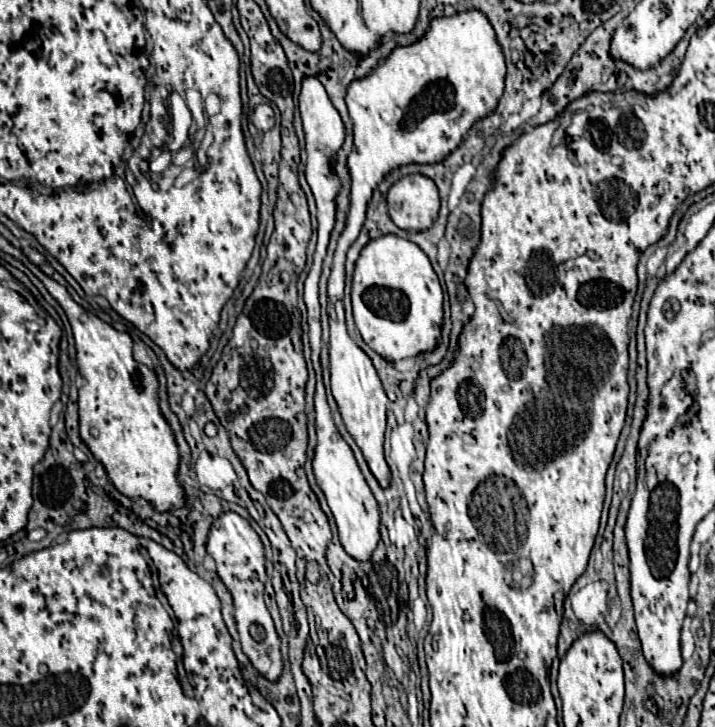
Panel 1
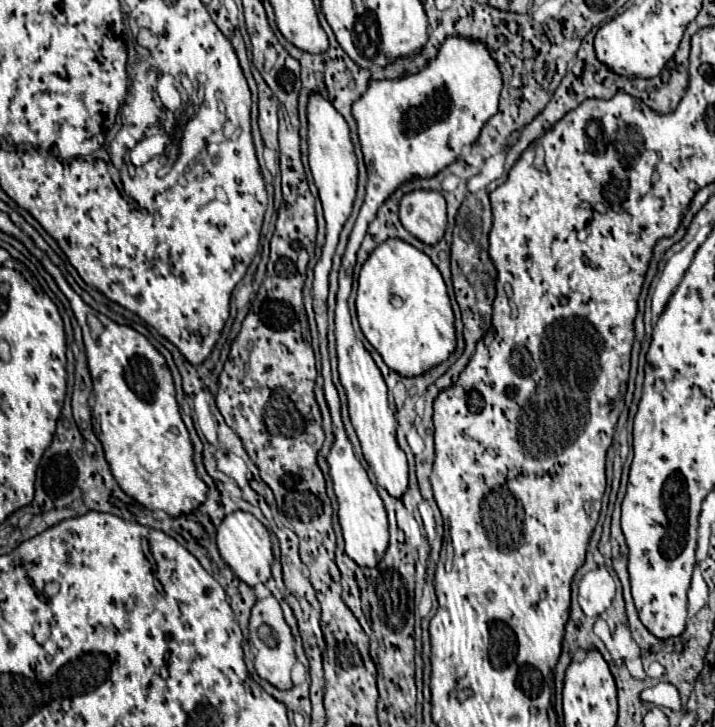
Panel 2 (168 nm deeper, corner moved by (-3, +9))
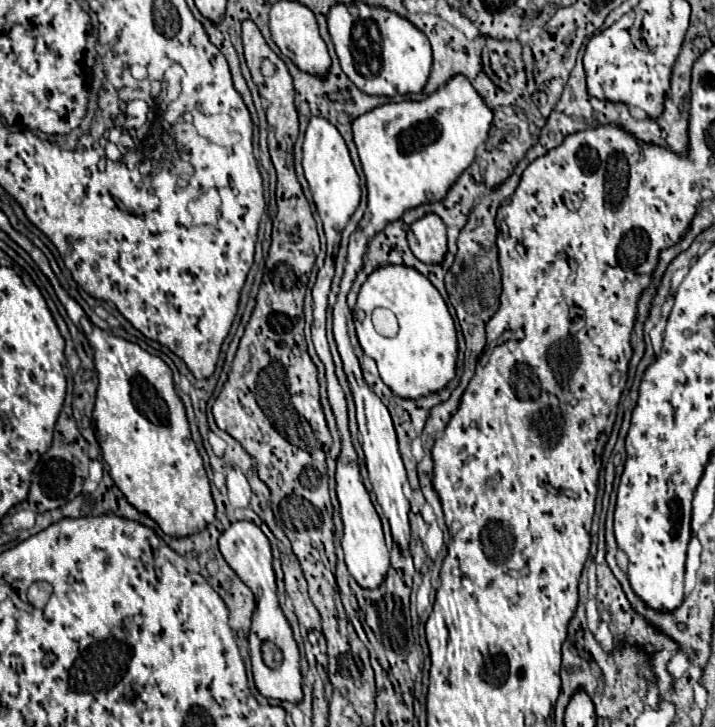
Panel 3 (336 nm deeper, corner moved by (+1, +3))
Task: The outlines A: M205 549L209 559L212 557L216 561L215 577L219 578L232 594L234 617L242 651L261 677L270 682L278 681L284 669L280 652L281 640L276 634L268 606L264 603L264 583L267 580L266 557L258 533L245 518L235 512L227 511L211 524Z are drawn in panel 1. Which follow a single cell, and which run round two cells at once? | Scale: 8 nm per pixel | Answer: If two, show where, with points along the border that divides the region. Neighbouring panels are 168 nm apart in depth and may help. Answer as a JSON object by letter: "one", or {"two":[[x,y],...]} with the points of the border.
{"A":"one"}

